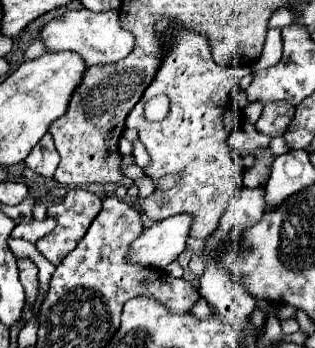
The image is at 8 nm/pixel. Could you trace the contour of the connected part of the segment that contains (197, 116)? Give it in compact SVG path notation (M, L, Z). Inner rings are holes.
M174 28L174 44L170 44L170 52L162 62L162 68L158 70L152 84L146 88L142 100L136 104L136 108L132 108L126 118L126 126L134 126L138 130L138 138L142 140L150 156L144 172L152 180L160 180L168 174L177 174L180 177L173 188L167 191L155 189L152 196L138 198L140 210L156 222L176 214L190 214L190 236L202 240L206 240L218 228L228 198L242 184L242 170L234 166L230 146L226 142L228 132L222 126L222 108L210 104L202 96L202 88L228 86L226 82L228 80L224 68L218 66L210 56L208 40L186 28L178 28L178 32ZM156 94L170 96L170 114L160 122L146 122L142 116L142 108Z

